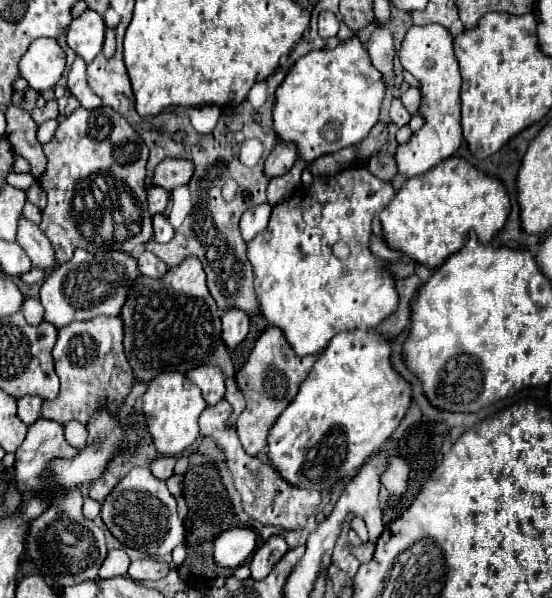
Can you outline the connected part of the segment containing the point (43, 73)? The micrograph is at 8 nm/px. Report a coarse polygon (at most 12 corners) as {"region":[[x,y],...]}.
{"region":[[38,38],[18,70],[28,88],[56,86],[66,54],[54,38]]}

